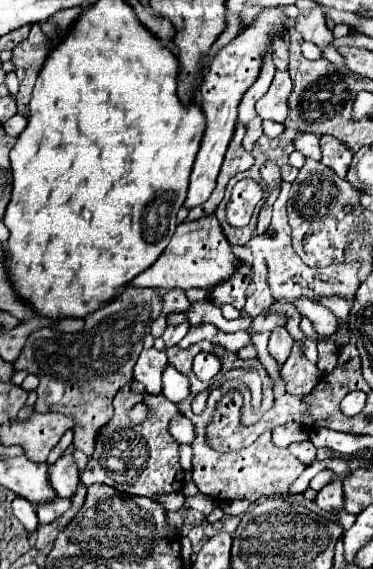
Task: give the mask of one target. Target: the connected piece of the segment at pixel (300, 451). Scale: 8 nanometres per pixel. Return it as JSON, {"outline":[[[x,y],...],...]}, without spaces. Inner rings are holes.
{"outline":[[[300,441],[288,446],[288,451],[300,459],[304,465],[310,465],[316,459],[316,447],[310,441]]]}

